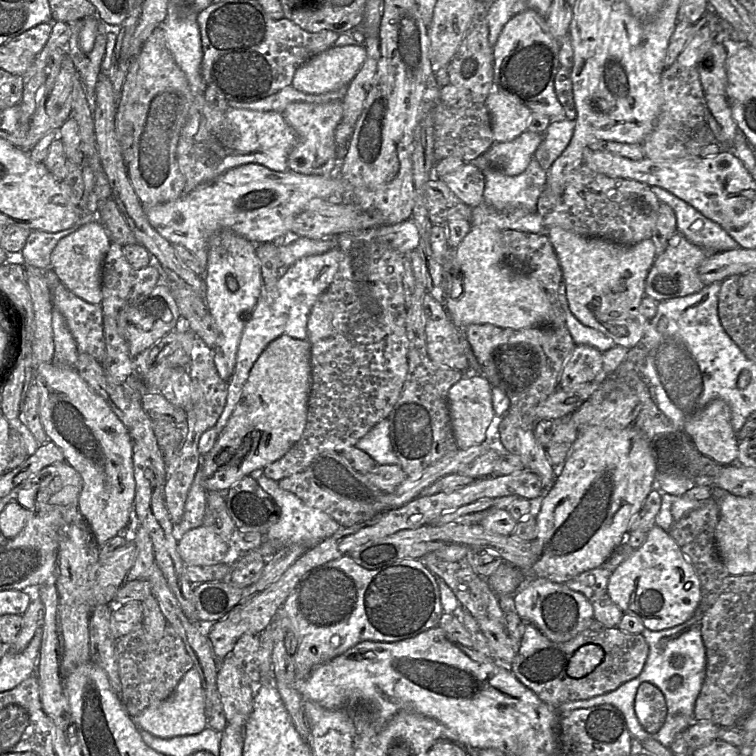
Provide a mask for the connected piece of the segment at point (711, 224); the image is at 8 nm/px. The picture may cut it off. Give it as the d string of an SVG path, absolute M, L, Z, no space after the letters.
M650 186L658 199L675 213L678 232L709 255L740 248L739 244L716 222L671 192Z

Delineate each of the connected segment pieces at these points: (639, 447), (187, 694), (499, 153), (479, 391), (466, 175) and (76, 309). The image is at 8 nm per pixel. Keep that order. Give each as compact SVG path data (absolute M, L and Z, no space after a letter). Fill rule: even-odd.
M587 426L579 430L564 464L543 496L536 516L537 534L532 541L535 562L527 578L548 579L565 583L572 577L599 567L621 545L635 515L654 489L657 469L645 435L635 427L612 429L605 426Z
M192 668L184 674L174 692L166 700L146 709L134 718L134 722L139 729L160 738L198 734L208 727L205 704L205 690L201 677L198 671Z
M525 131L509 142L494 142L481 157L508 176L522 173L543 140L543 133Z
M482 375L464 376L448 392L448 409L458 449L466 449L486 440L497 438L501 417L495 416L492 403L493 388Z
M464 163L455 172L435 179L443 181L450 190L471 208L480 205L484 199L485 180L482 172L472 163Z
M61 282L53 288L52 303L64 317L78 352L88 353L102 363L105 359L105 340L101 306L75 296Z

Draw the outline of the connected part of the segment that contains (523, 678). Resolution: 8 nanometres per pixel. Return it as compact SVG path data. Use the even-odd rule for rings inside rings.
M592 620L572 639L554 643L532 624L527 625L520 640L518 653L509 666L515 677L548 705L558 708L565 702L585 700L618 689L624 683L637 678L646 664L649 646L641 634L625 633L617 627L608 627ZM596 645L602 648L602 662L582 678L570 677L567 666L573 654L582 646Z

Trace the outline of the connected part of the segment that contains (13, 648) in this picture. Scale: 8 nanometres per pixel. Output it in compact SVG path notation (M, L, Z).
M29 586L23 589L31 597L26 612L22 615L23 624L15 640L6 648L15 654L23 652L36 631L42 627L44 621L44 605L39 596L39 586Z

